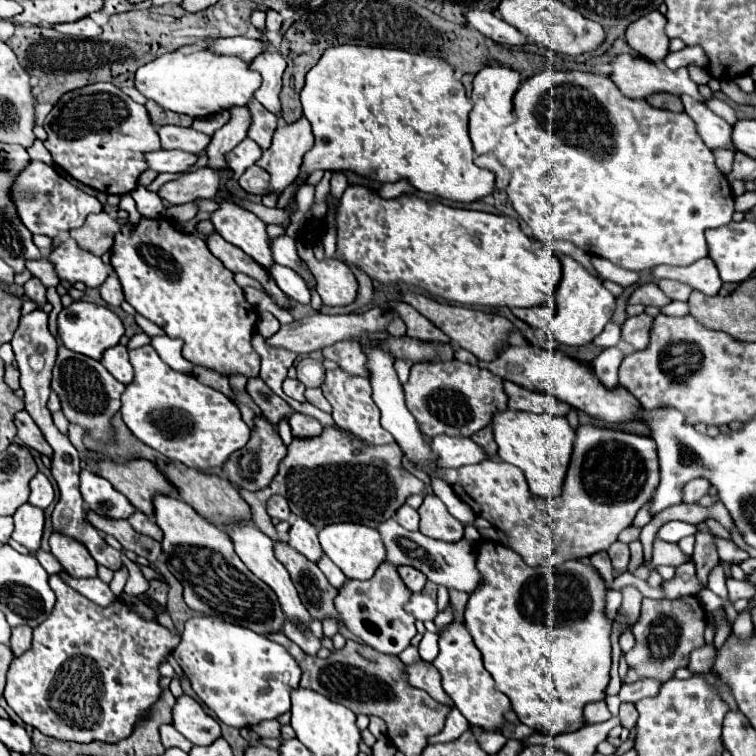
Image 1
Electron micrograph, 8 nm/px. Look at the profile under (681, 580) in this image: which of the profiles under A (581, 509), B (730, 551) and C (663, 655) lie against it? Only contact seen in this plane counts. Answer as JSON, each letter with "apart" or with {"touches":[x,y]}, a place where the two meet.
{"A":"apart","B":"apart","C":{"touches":[680,596]}}

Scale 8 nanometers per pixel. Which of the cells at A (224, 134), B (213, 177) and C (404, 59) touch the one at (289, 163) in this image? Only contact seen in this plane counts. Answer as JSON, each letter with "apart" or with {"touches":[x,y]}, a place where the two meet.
{"A":"apart","B":"apart","C":{"touches":[312,145]}}

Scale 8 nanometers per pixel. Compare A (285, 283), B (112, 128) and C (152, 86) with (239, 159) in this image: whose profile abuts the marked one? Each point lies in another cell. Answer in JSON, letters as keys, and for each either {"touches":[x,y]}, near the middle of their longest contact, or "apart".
{"A":"apart","B":"apart","C":"apart"}

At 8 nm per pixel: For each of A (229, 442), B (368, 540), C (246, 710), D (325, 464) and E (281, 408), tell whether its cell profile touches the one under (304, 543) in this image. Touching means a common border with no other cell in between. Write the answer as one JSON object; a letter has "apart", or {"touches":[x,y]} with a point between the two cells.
{"A":"apart","B":{"touches":[319,541]},"C":"apart","D":{"touches":[308,521]},"E":"apart"}

